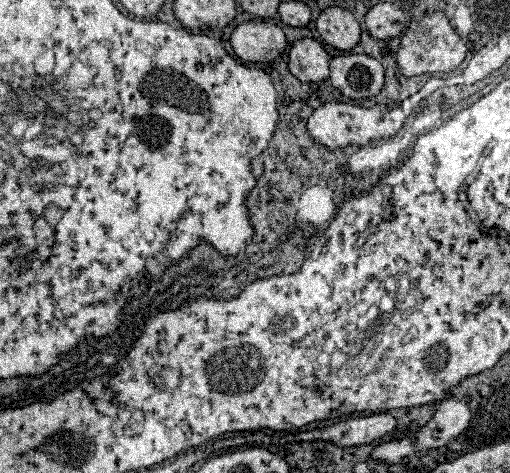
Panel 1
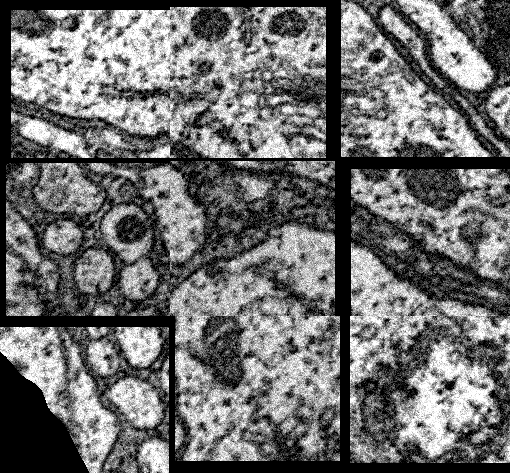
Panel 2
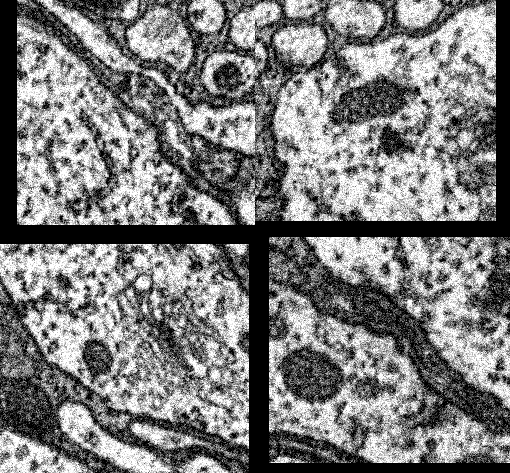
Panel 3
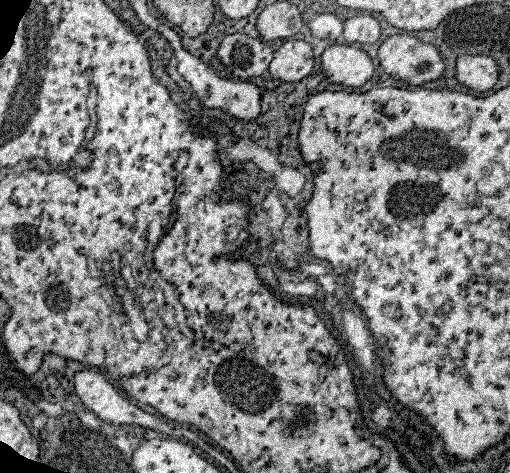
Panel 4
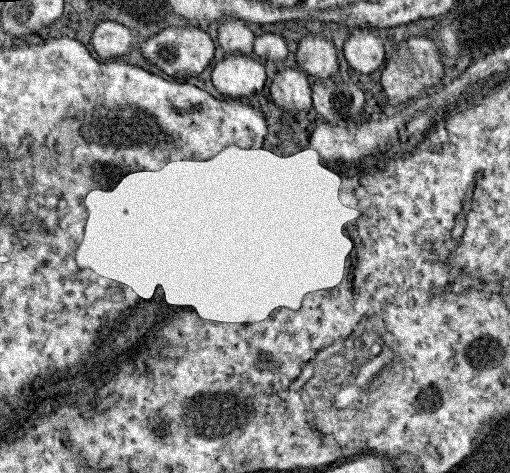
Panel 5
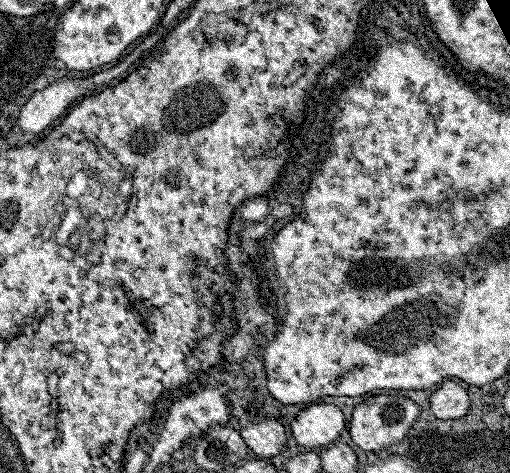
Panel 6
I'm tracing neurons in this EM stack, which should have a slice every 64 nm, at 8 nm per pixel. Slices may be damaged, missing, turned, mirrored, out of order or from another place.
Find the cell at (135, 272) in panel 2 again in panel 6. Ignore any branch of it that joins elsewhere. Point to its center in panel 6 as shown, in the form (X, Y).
(266, 439)

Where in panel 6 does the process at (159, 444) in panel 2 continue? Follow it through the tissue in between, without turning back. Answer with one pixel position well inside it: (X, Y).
(449, 402)

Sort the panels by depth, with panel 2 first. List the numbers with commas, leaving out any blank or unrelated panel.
2, 3, 1, 4, 5, 6

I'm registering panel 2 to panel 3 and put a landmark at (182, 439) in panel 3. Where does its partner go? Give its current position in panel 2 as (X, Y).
(420, 55)

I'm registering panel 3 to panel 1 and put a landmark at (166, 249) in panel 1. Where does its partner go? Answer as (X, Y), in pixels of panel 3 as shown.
(399, 264)

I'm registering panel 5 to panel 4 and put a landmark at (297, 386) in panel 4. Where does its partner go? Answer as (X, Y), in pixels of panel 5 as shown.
(175, 397)

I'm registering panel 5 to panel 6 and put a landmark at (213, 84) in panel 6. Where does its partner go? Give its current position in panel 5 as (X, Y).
(183, 428)

